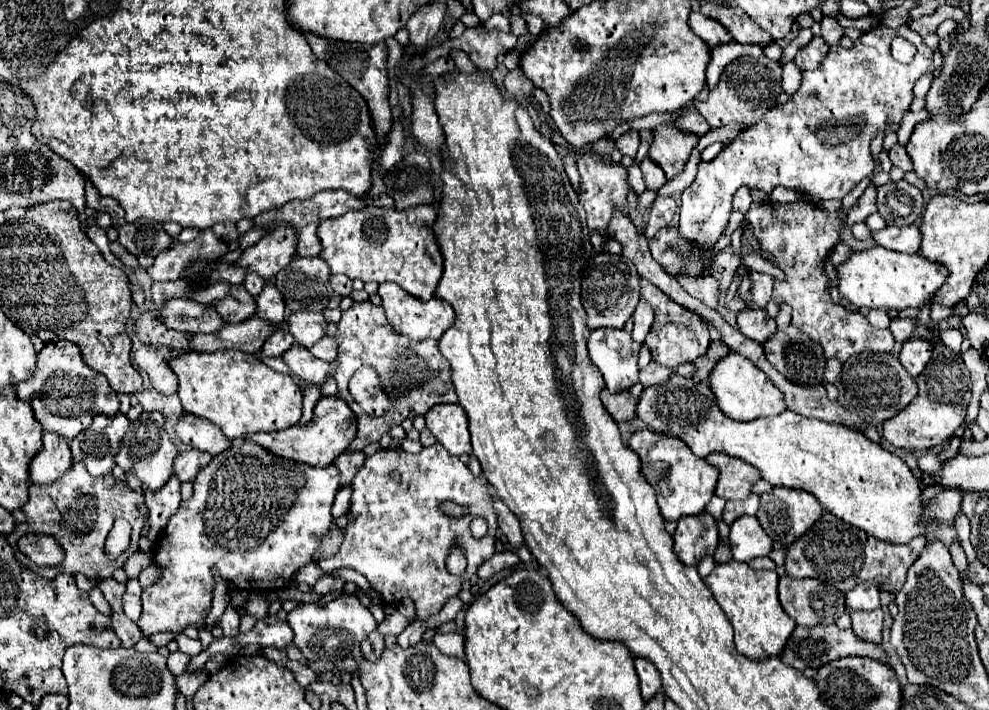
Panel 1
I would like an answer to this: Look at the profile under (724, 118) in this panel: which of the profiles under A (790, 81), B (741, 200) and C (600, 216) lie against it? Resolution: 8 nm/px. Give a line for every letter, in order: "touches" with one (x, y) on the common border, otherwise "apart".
A: touches (781, 79)
B: apart
C: apart

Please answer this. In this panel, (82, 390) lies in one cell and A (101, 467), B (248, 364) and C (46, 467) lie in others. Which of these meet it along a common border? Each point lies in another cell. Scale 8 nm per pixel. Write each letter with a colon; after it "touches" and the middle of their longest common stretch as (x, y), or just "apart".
A: touches (91, 423)
B: apart
C: touches (58, 434)

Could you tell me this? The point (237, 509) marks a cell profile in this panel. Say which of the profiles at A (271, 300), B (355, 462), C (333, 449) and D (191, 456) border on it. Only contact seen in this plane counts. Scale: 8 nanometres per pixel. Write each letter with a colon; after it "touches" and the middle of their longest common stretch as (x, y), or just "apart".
A: apart
B: touches (339, 474)
C: touches (285, 458)
D: touches (202, 468)

